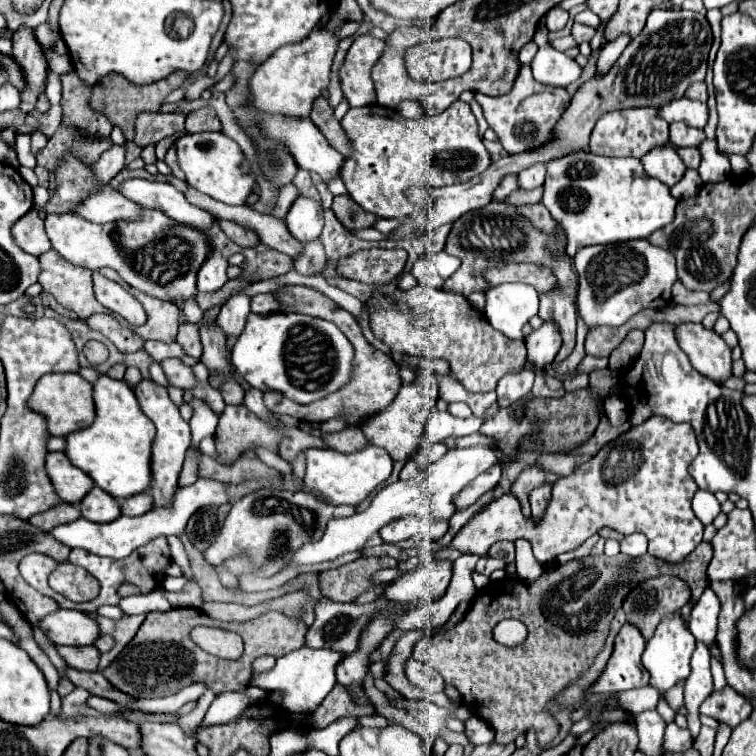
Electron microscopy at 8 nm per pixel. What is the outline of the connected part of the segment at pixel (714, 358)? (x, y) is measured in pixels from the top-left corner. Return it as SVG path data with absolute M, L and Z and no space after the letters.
M681 322L675 326L675 338L677 338L679 348L689 356L691 366L697 372L719 382L725 382L731 376L731 362L733 362L731 348L725 344L725 340L715 330L707 330L703 324L695 324L695 322Z

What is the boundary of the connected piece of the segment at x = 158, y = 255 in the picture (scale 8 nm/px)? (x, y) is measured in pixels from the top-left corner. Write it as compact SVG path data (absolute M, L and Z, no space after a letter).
M141 208L141 216L137 220L115 220L109 224L89 224L87 220L81 220L73 214L49 214L45 218L45 228L53 248L71 264L89 270L99 270L103 266L113 268L131 288L167 302L187 300L197 294L197 272L207 260L211 244L209 238L203 232L195 230L193 226L179 224L169 216L161 214L159 210L149 210L149 208Z

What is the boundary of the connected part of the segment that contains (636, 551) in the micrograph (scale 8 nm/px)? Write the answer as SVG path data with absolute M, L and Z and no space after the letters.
M639 532L621 540L621 554L629 558L637 558L637 556L643 556L645 552L647 552L647 538L641 536Z

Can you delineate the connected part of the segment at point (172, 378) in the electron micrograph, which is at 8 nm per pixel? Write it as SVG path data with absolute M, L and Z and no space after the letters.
M167 358L161 362L163 366L163 372L167 374L169 382L177 388L183 388L183 390L189 390L189 388L195 388L197 382L195 382L195 376L191 372L189 366L185 366L181 360L177 358Z

